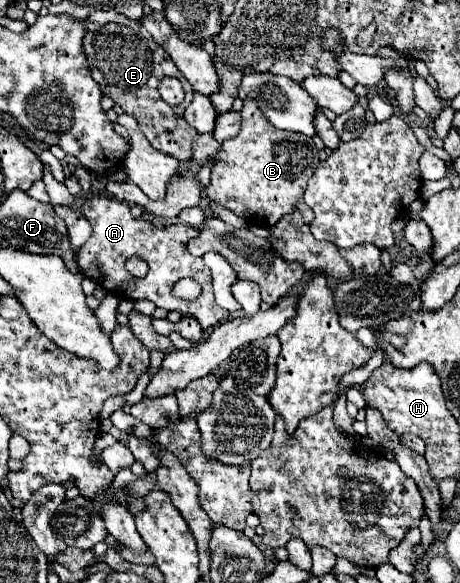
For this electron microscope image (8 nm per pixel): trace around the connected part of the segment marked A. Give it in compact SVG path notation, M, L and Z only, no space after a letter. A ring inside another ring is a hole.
M92 195L82 205L82 213L92 225L92 235L84 243L84 249L78 255L78 267L80 271L94 279L98 285L102 285L106 291L138 301L148 299L156 307L162 307L166 311L178 311L182 317L196 317L202 329L212 329L220 325L222 321L230 319L230 313L216 305L214 293L212 293L212 277L210 269L204 265L200 257L190 255L188 243L200 235L200 229L186 227L186 225L168 225L168 227L154 227L146 219L134 219L130 215L130 207L118 199L110 199L106 195ZM130 257L140 257L148 263L148 275L146 277L134 277L124 263ZM190 277L202 285L202 295L196 301L182 301L172 297L170 289L172 285L182 279Z

